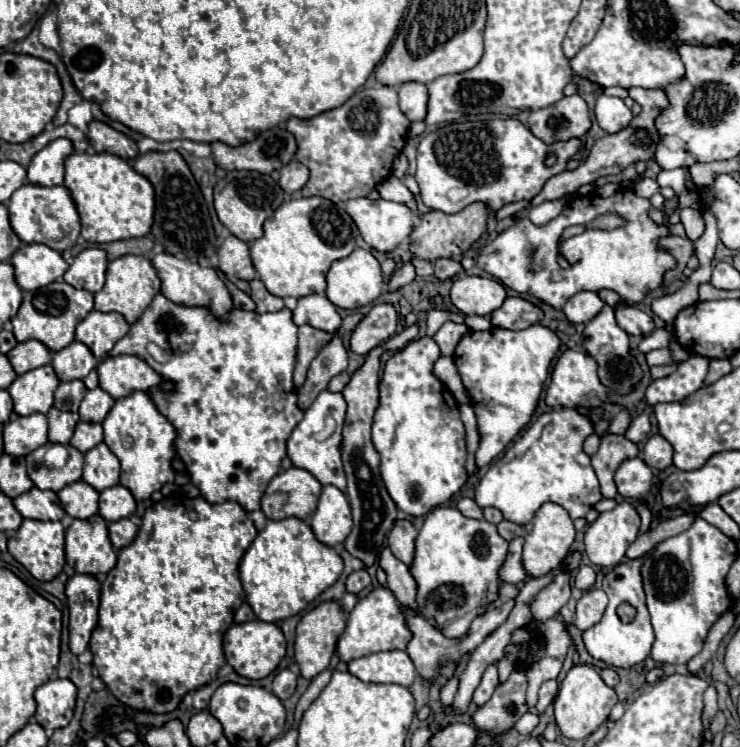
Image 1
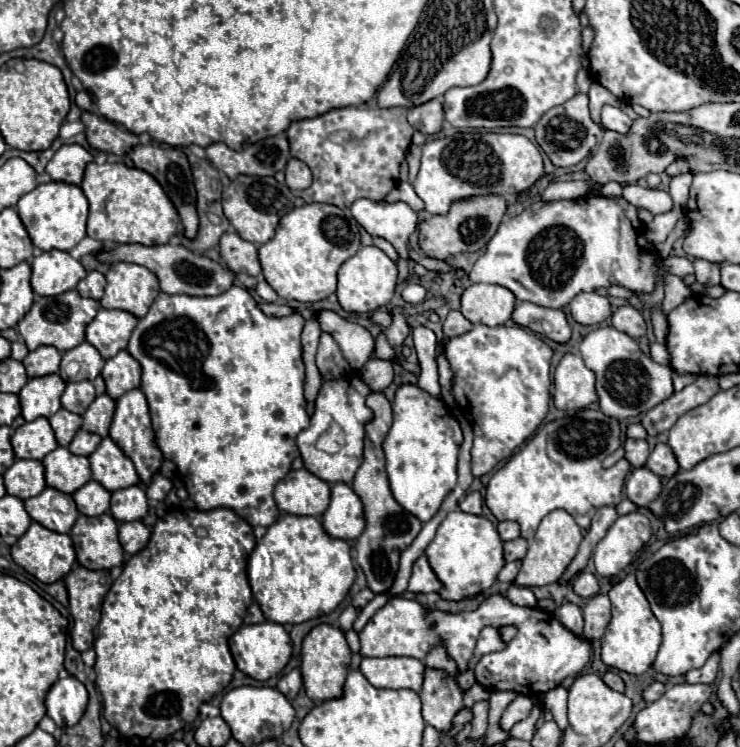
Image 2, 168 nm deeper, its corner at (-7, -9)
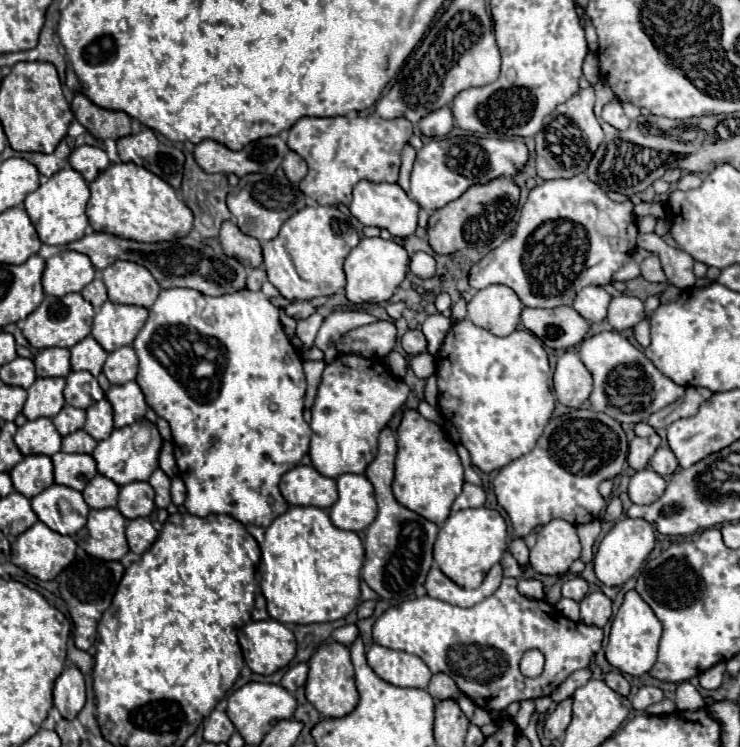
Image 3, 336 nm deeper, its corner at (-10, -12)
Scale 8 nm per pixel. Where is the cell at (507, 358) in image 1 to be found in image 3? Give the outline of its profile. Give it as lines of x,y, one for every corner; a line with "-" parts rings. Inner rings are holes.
464,318
452,324
436,360
438,408
456,426
478,470
490,474
534,448
556,400
550,392
546,350
532,332
514,330
498,338

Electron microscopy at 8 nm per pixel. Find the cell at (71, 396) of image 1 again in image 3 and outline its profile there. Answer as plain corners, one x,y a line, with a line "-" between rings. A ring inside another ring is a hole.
70,372
66,378
64,398
70,406
86,410
104,398
104,390
98,386
96,378
90,372

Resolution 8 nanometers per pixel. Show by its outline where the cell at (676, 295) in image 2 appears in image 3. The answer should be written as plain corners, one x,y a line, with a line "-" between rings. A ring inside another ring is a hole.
654,254
642,260
640,272
642,272
642,276
644,276
648,282
662,282
662,284
666,282
666,276
664,276
664,270
662,270
662,266
660,266
660,260
658,260
658,256
654,256

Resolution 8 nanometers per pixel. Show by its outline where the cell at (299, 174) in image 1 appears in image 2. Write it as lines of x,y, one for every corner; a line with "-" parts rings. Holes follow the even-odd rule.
291,159
287,163
285,175
287,175
287,187
291,191
303,191
303,189
307,189
311,185
311,171
299,159

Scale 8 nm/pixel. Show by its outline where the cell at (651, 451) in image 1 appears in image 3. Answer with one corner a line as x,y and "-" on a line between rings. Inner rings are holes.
658,448
656,454
650,460
652,470
656,470
660,476
670,476
678,468
678,460
670,448

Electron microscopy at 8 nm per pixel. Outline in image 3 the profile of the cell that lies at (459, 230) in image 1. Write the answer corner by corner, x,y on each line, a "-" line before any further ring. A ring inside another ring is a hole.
498,176
486,184
470,186
458,200
436,210
428,222
428,240
434,252
452,254
468,246
492,244
510,226
520,200
518,184
508,176

